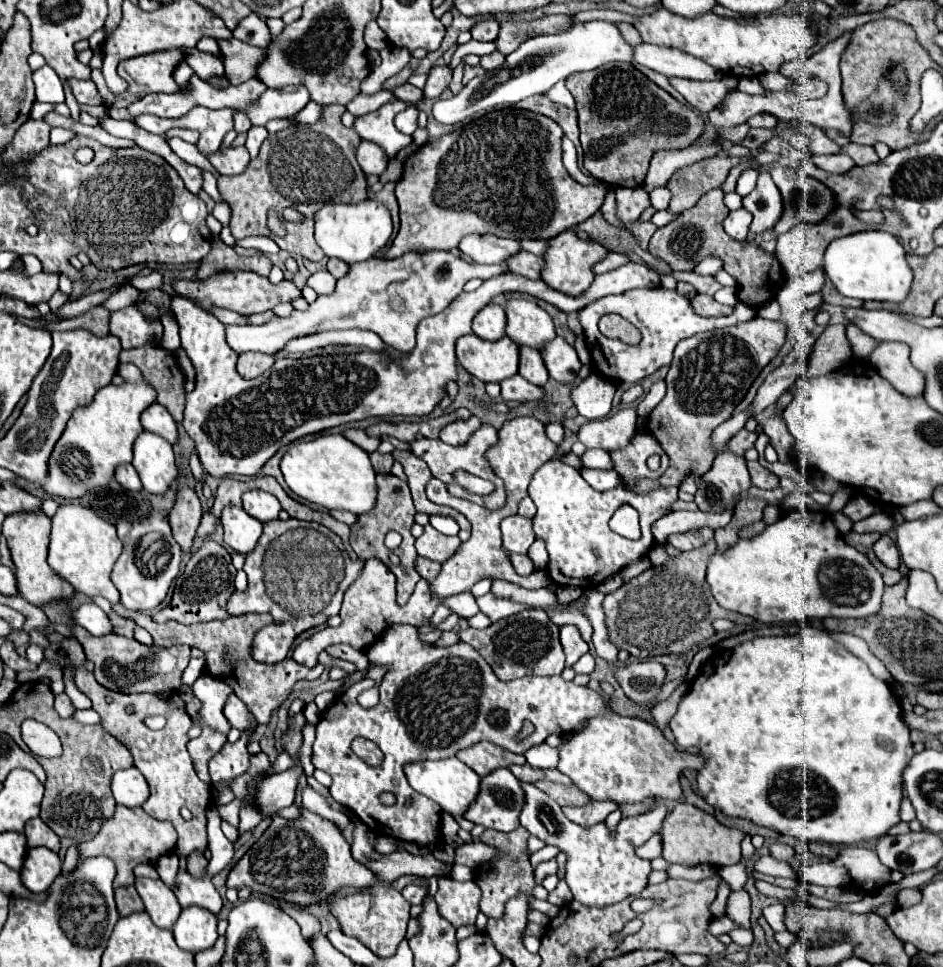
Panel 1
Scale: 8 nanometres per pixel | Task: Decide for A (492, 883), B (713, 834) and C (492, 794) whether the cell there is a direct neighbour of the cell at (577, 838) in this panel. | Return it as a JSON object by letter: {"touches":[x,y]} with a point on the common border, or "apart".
{"A":{"touches":[525,829]},"B":{"touches":[662,821]},"C":{"touches":[523,803]}}

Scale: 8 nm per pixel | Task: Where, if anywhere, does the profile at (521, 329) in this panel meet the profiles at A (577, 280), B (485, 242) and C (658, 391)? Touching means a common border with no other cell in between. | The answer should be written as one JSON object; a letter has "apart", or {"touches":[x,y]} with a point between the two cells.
{"A":"apart","B":"apart","C":"apart"}

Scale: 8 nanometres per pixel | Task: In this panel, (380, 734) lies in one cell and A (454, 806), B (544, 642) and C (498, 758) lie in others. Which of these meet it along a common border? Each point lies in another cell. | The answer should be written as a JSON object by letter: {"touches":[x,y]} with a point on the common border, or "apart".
{"A":{"touches":[415,789]},"B":{"touches":[495,673]},"C":{"touches":[494,744]}}

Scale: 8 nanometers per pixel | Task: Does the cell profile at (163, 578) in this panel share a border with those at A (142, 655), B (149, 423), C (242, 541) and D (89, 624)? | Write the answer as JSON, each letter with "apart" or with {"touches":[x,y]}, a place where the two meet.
{"A":"apart","B":"apart","C":"apart","D":"apart"}

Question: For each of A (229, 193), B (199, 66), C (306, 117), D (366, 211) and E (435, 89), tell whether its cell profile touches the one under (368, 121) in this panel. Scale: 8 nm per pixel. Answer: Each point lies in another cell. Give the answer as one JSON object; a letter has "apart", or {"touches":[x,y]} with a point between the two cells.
{"A":{"touches":[357,134]},"B":"apart","C":"apart","D":"apart","E":"apart"}

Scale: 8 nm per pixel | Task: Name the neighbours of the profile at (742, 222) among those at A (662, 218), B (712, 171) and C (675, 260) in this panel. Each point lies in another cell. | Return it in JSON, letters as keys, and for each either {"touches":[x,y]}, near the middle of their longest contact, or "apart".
{"A":"apart","B":"apart","C":{"touches":[725,231]}}

